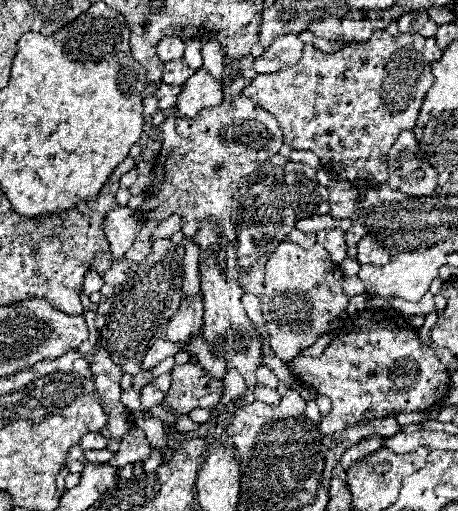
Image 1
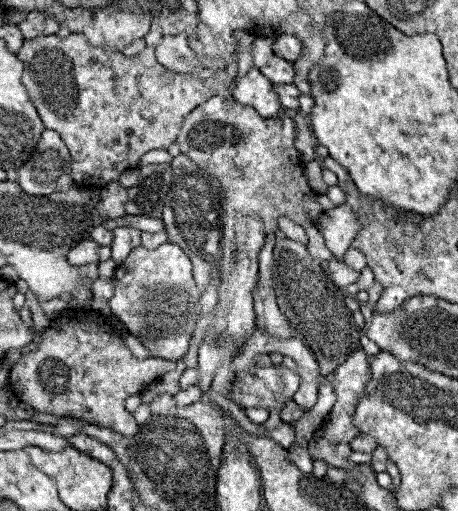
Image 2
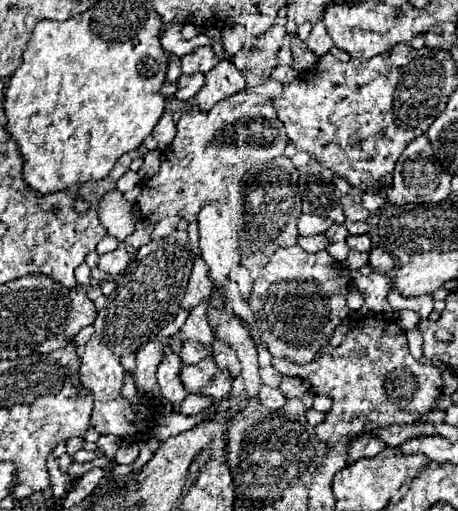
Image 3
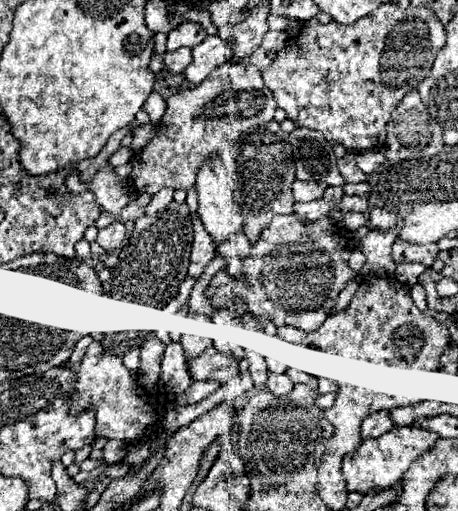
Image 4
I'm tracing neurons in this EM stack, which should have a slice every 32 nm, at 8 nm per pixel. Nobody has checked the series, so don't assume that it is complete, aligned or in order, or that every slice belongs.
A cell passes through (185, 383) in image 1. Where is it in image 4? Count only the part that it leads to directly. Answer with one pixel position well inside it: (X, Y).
(212, 366)

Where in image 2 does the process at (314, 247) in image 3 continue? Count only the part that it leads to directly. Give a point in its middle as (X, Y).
(152, 241)

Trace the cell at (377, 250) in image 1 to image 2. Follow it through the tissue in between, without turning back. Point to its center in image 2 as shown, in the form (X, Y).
(86, 252)

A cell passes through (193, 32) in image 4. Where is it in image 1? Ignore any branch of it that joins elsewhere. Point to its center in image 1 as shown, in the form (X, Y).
(176, 72)

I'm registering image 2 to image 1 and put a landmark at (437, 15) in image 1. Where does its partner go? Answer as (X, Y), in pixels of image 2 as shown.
(20, 15)

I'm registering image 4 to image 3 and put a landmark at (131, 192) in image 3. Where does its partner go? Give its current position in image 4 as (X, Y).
(126, 167)

